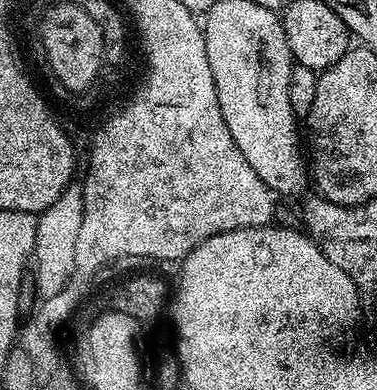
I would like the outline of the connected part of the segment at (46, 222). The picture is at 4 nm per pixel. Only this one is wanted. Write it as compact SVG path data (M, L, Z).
M71 183L66 190L43 213L37 214L36 243L32 254L34 285L38 288L39 298L45 299L64 291L74 274L76 263L76 239L80 239L80 227L84 223L84 195L81 184Z

